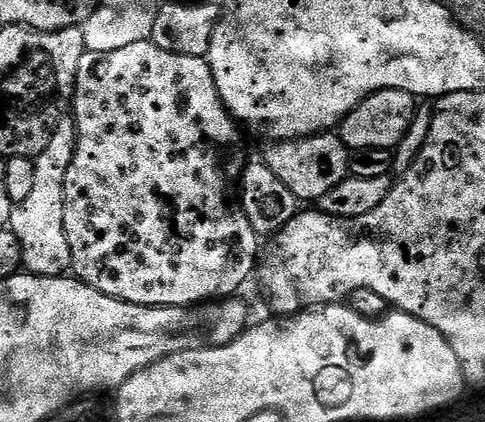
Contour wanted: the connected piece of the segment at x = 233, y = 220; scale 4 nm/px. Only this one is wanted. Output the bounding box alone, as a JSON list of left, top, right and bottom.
[64,40,262,308]

